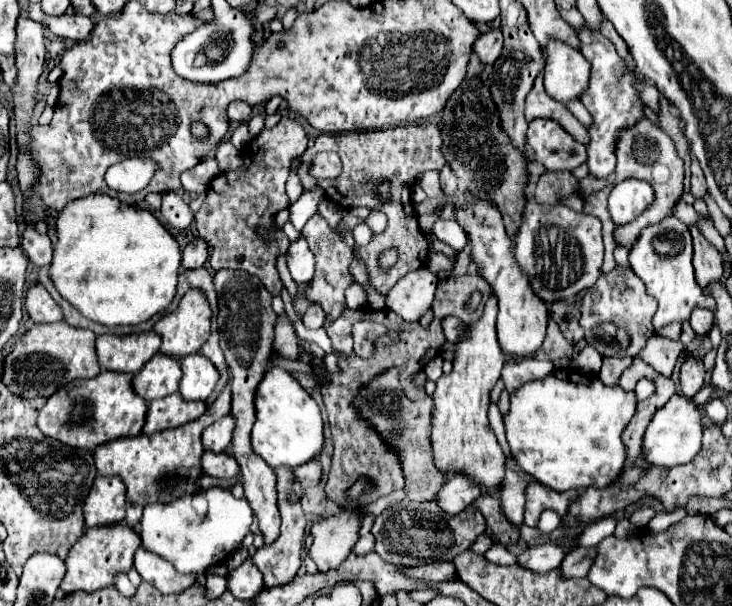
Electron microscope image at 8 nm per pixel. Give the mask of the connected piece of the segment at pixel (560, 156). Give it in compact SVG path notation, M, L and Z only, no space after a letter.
M536 119L528 125L526 147L532 149L532 159L548 171L572 171L586 161L586 147L578 143L554 119Z

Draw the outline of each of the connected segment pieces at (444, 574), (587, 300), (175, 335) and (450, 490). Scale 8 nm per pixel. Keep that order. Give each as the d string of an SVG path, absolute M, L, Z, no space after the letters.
M446 561L446 563L426 563L420 567L398 567L400 571L404 571L406 575L414 577L416 581L432 581L432 583L440 583L440 581L452 581L456 579L456 569L454 563Z
M616 267L610 273L600 275L594 287L586 291L580 311L582 311L580 325L584 329L584 339L602 357L626 357L626 355L634 357L654 335L650 321L656 311L656 299L652 299L646 293L644 283L638 279L638 275L634 275L630 267Z
M188 291L174 313L164 315L154 331L162 337L162 353L186 357L210 337L212 309L202 291Z
M448 475L448 483L438 493L438 505L446 513L454 515L464 511L480 493L482 491L478 491L478 487L474 487L466 475Z

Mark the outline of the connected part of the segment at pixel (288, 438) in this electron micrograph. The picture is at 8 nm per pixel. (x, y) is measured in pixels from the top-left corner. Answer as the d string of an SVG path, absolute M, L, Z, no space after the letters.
M270 367L256 389L256 423L252 427L252 449L272 469L296 469L316 459L324 449L324 421L320 417L320 407L282 367Z

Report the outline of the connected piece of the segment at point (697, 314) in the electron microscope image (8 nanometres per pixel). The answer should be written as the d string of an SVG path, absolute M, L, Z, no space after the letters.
M694 309L694 313L690 315L688 321L698 335L706 337L714 325L714 313L710 309Z

